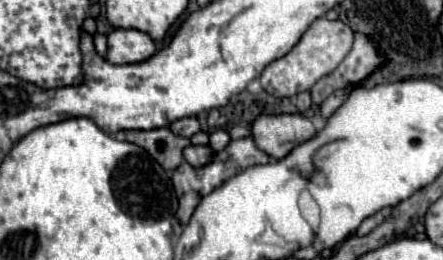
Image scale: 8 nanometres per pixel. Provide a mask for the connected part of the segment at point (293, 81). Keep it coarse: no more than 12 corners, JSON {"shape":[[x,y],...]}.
{"shape":[[317,18],[261,74],[265,92],[295,96],[331,74],[353,46],[341,20]]}

